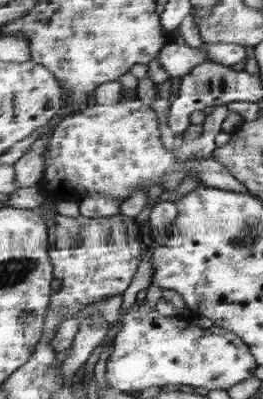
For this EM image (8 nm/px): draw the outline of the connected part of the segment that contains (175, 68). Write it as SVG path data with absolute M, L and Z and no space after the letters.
M170 41L159 55L159 63L170 79L181 79L190 73L200 62L211 60L206 48L192 49L190 45L180 45Z

